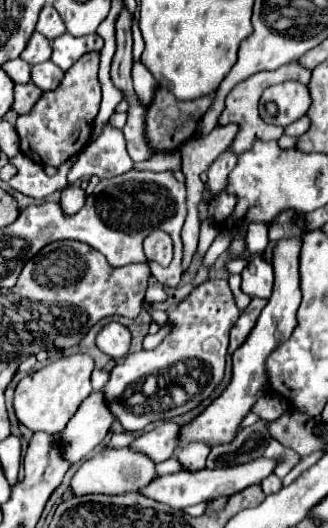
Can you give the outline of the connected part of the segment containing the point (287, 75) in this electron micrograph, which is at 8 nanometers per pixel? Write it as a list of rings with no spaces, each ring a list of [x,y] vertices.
[[[289,63],[289,65],[283,65],[275,71],[261,71],[261,73],[255,73],[253,77],[247,77],[245,81],[237,83],[227,99],[225,99],[225,111],[221,113],[219,117],[219,125],[227,125],[227,123],[239,123],[241,125],[241,131],[237,133],[235,141],[233,141],[233,153],[241,155],[245,149],[249,149],[253,145],[255,139],[279,139],[283,135],[283,129],[279,129],[277,125],[271,125],[271,123],[263,123],[259,119],[259,113],[257,113],[257,103],[259,103],[259,97],[263,93],[265,87],[271,87],[271,85],[277,85],[277,83],[283,83],[283,81],[297,81],[297,83],[303,83],[303,85],[309,85],[311,81],[311,71],[297,65],[297,63]]]

